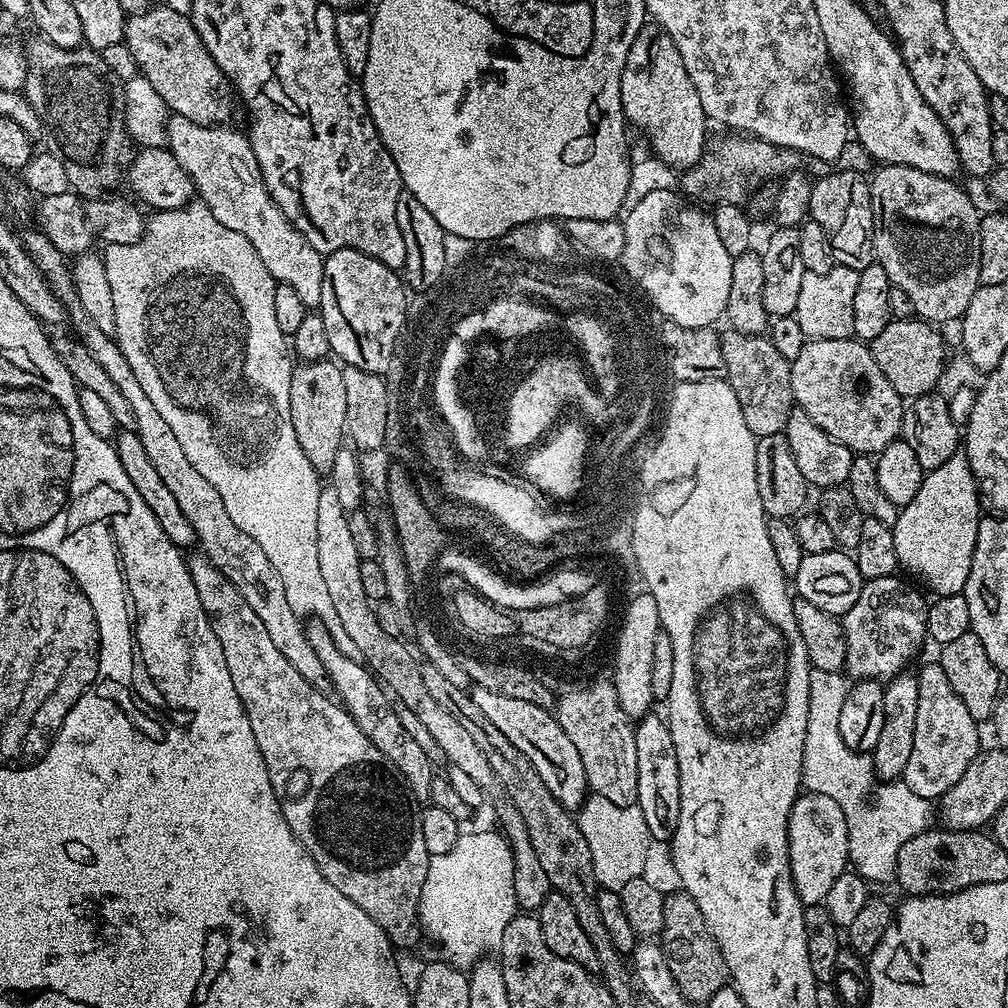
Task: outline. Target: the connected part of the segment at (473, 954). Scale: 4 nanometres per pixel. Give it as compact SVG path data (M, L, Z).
M465 831L446 854L438 854L428 861L426 882L420 895L418 923L423 935L429 936L440 947L439 955L461 970L471 969L480 959L495 953L502 942L502 930L506 930L506 926L510 926L512 919L518 915L514 898L512 845L499 831L496 832Z

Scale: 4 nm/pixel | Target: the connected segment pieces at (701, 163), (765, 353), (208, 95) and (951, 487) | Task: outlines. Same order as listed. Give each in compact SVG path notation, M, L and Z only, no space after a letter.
M740 134L709 137L705 143L702 158L692 168L685 169L680 178L683 195L691 201L707 206L717 204L743 205L750 192L764 180L778 180L799 169L799 153L789 148L776 147L765 140Z
M728 330L721 335L720 345L724 376L738 398L738 406L742 406L742 418L746 418L746 426L750 426L758 438L783 432L794 407L790 361L774 350L771 339L764 334L751 336Z
M149 6L144 13L128 16L124 22L124 39L122 41L130 50L130 54L134 54L134 62L136 63L139 75L146 78L146 82L150 82L150 86L154 86L154 90L158 90L162 102L166 102L169 113L182 118L190 118L190 122L198 122L199 124L207 124L209 126L224 126L229 123L228 120L232 116L232 100L234 104L234 89L231 84L225 80L222 70L218 70L218 66L214 62L214 58L210 58L210 50L206 50L206 46L202 42L202 38L198 38L198 30L194 30L191 19L185 13L178 10L170 10L159 6Z
M935 468L925 475L922 486L918 486L914 502L897 511L896 522L891 525L899 567L905 568L909 577L917 576L919 583L936 596L961 595L966 578L970 578L970 562L982 515L980 487L975 481L972 472L939 472Z

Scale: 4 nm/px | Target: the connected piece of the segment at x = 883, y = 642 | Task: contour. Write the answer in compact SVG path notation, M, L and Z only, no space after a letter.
M893 574L886 578L865 580L858 602L854 602L842 618L846 638L843 671L849 677L881 682L893 680L909 667L908 663L926 644L928 604L924 600L925 593L919 587L911 588L907 579L899 580L898 577Z

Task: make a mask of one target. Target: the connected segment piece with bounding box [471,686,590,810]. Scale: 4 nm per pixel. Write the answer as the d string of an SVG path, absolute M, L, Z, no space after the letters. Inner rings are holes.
M473 687L471 689L472 701L530 762L534 762L534 770L546 782L546 790L554 794L554 798L563 808L569 810L579 809L589 795L588 779L586 770L582 770L582 757L574 742L566 738L566 730L557 722L555 715L547 708L534 706L534 702L522 702L522 698L506 698L506 694L498 694L489 688Z

